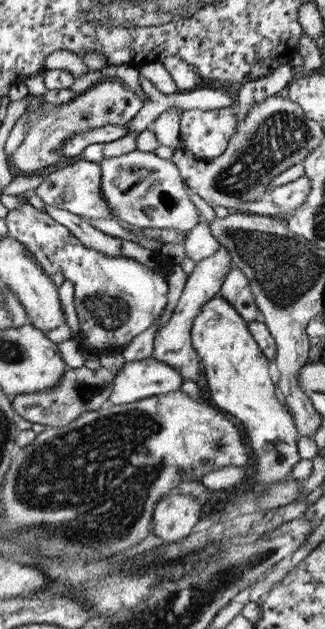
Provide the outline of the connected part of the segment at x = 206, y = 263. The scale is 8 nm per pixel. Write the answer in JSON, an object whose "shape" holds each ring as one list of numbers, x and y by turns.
{"shape":[[219,248,208,258,203,258,195,262,192,273,187,276,185,285,180,293,179,299,170,314,170,318,155,333,153,337,152,359,166,363,174,368,184,380,197,382,199,378,200,366,199,358,192,348,190,340,190,329,194,317,199,313,200,307,220,290,223,278,228,272,231,260,225,248]]}

